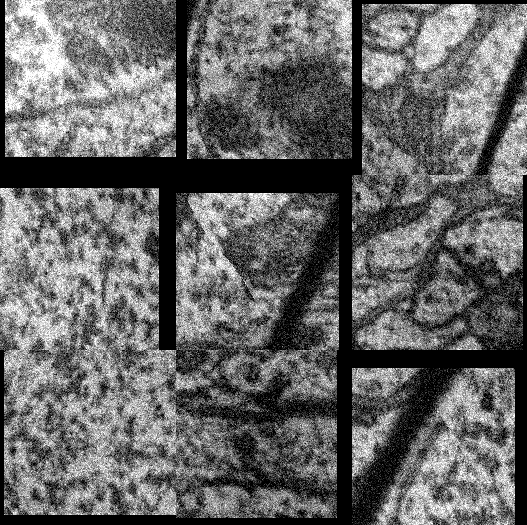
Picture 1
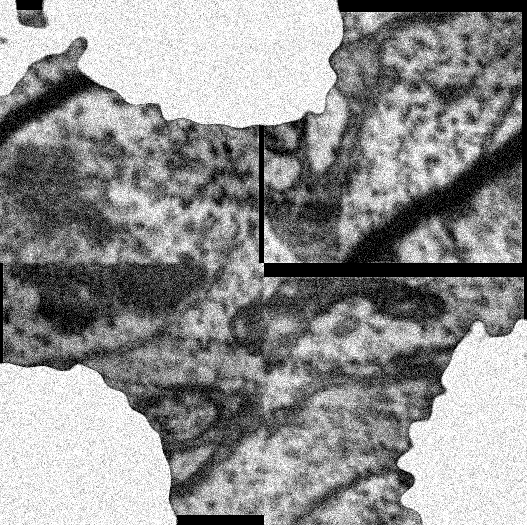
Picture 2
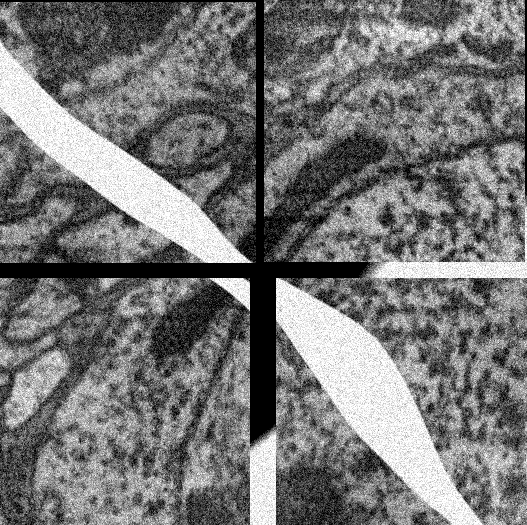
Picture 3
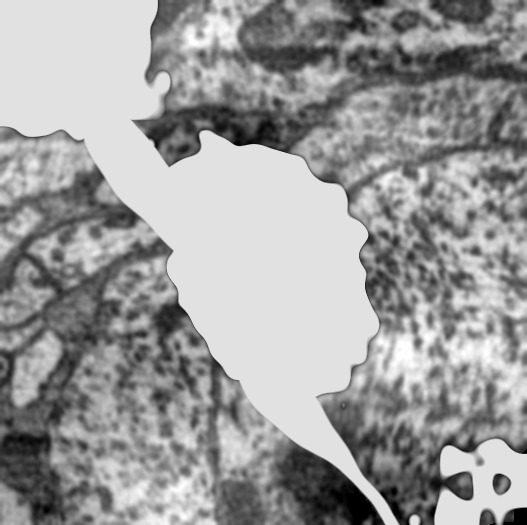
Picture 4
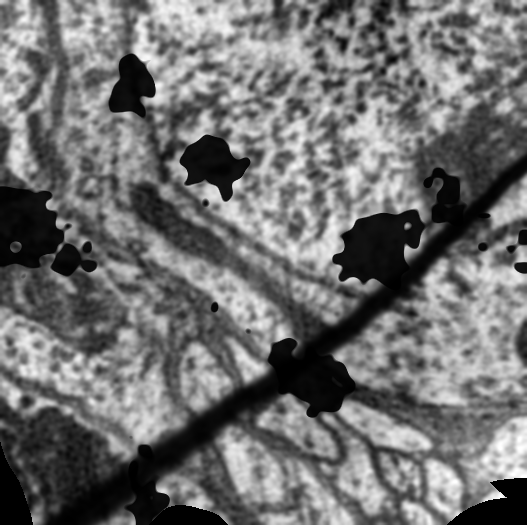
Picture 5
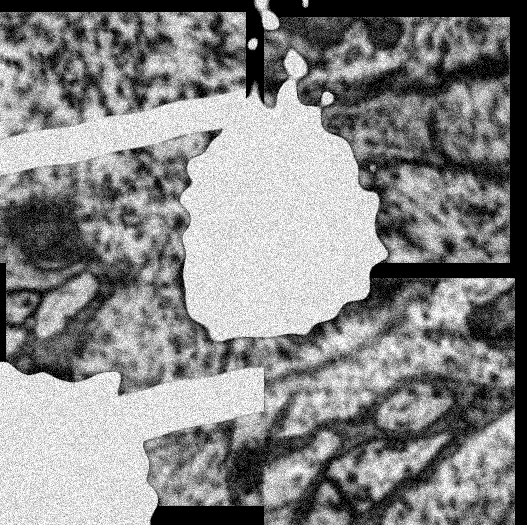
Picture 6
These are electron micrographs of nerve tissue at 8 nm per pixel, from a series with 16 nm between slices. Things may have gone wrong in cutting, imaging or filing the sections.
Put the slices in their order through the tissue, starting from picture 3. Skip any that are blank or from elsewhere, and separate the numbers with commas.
3, 5, 1, 6, 4, 2

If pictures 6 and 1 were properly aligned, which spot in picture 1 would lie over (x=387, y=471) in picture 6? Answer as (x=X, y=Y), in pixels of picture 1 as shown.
(x=509, y=243)

